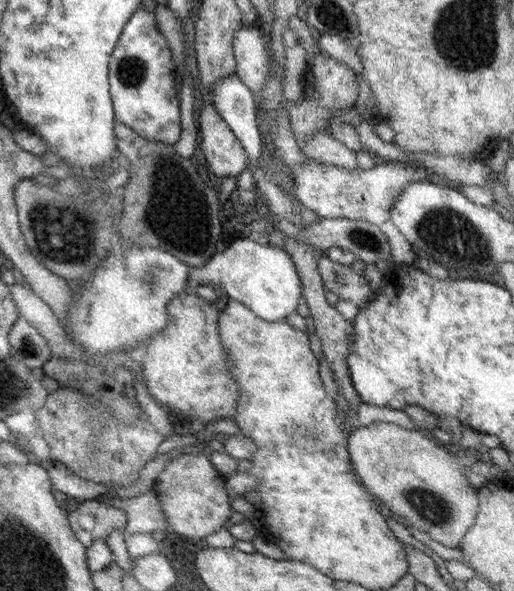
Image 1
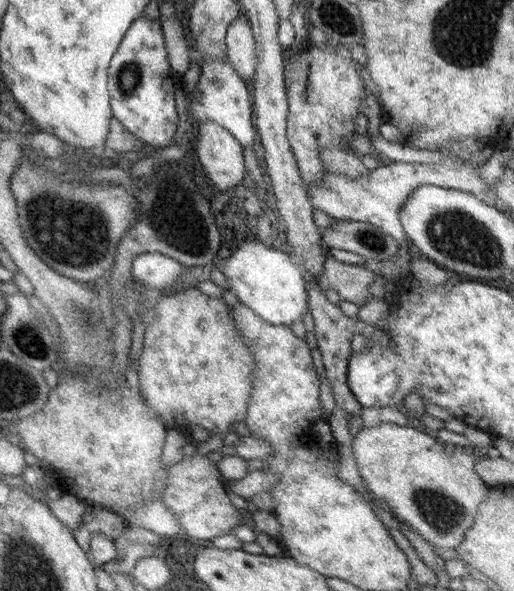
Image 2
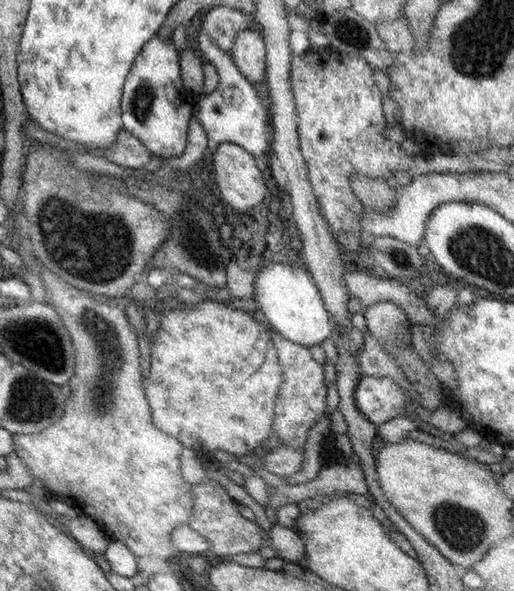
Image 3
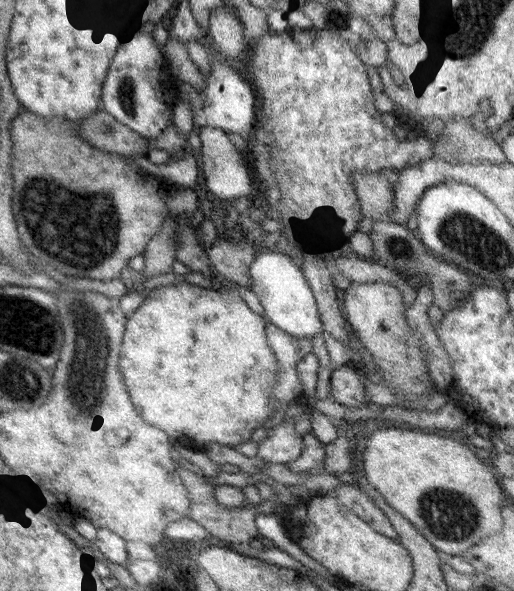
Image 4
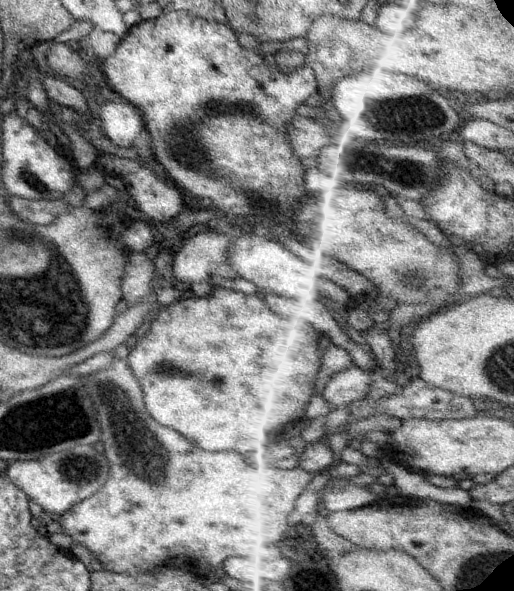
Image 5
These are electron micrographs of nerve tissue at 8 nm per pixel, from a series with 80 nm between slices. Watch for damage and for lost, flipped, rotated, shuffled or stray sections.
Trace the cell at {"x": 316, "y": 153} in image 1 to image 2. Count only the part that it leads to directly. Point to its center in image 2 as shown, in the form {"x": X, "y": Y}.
{"x": 336, "y": 160}

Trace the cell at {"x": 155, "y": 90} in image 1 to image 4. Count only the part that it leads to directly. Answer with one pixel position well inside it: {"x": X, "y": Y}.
{"x": 138, "y": 92}

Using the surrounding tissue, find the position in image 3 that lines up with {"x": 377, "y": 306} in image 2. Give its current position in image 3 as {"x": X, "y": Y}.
{"x": 392, "y": 321}

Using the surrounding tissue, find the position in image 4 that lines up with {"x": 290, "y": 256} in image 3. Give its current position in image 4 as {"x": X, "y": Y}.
{"x": 275, "y": 241}

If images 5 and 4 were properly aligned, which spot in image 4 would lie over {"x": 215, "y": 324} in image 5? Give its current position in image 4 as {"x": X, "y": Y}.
{"x": 214, "y": 322}

